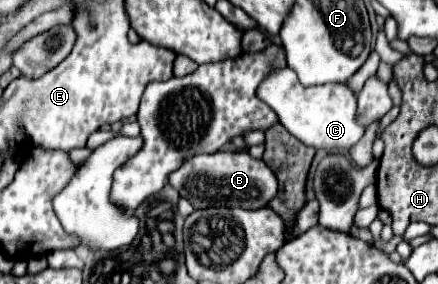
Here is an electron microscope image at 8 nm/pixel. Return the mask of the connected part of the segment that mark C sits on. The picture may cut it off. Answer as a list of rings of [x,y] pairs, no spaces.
[[[288,67],[282,71],[272,71],[270,77],[262,81],[258,87],[258,97],[268,103],[280,117],[280,123],[304,145],[348,153],[366,133],[366,127],[358,121],[358,105],[356,93],[348,85],[326,83],[318,87],[304,87],[294,71]]]

